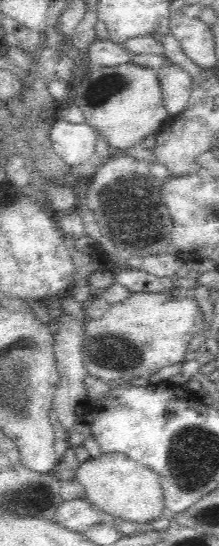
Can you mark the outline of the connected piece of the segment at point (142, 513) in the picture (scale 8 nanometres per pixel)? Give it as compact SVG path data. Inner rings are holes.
M100 454L81 462L74 478L85 490L85 501L112 517L141 525L155 525L162 518L164 505L160 477L145 465L132 461L126 454Z

